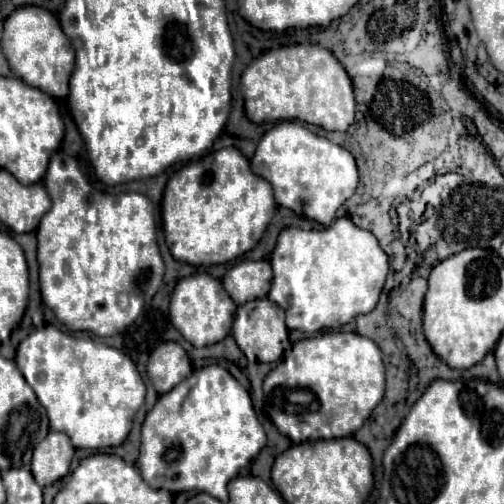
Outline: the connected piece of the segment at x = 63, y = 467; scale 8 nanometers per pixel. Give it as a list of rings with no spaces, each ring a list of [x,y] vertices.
[[[49,431],[49,435],[35,447],[31,473],[41,487],[47,487],[61,477],[67,475],[71,457],[75,447],[71,445],[69,437],[59,431]]]

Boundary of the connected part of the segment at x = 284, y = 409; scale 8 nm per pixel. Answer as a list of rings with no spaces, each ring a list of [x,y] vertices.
[[[331,331],[317,337],[301,339],[293,344],[291,351],[281,359],[275,369],[269,371],[263,383],[263,391],[265,391],[265,407],[271,421],[293,443],[317,441],[329,437],[349,437],[363,425],[363,421],[371,415],[375,405],[383,399],[385,367],[381,349],[373,339],[361,337],[359,333]]]

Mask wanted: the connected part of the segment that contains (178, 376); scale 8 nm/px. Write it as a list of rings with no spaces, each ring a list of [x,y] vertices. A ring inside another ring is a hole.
[[[165,341],[153,349],[147,363],[147,375],[157,393],[167,393],[179,381],[191,375],[191,359],[175,341]]]

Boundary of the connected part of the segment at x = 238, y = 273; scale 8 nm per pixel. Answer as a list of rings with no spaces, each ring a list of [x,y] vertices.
[[[243,259],[235,263],[225,275],[223,275],[223,287],[229,291],[231,299],[241,305],[247,303],[249,299],[261,299],[267,297],[269,285],[271,285],[273,273],[271,273],[271,263],[261,259]]]

